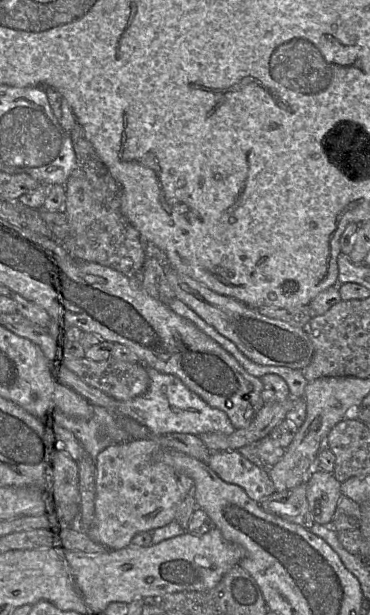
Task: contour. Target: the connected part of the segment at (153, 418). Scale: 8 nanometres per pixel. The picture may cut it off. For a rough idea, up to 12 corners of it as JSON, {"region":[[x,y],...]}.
{"region":[[147,367],[118,410],[154,437],[236,431],[178,377]]}

